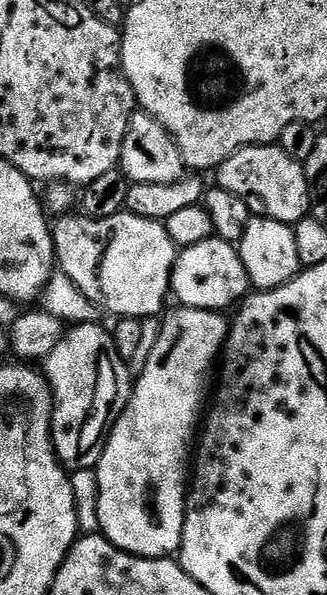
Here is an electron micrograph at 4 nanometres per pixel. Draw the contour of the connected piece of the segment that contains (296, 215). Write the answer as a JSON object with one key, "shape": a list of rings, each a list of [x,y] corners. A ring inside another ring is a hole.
{"shape":[[[252,144],[250,148],[240,148],[231,158],[227,158],[216,169],[216,183],[223,190],[231,190],[231,194],[239,194],[243,202],[253,212],[254,216],[266,216],[275,222],[283,222],[287,225],[298,224],[304,216],[311,212],[311,189],[305,177],[305,165],[295,162],[288,154],[283,154],[283,150],[276,144]]]}

